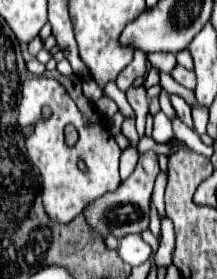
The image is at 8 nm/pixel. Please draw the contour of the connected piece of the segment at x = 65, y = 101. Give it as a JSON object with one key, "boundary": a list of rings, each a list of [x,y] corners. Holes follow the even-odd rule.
{"boundary":[[[31,77],[21,87],[21,100],[17,107],[19,111],[18,124],[20,127],[29,127],[29,133],[25,137],[27,143],[27,155],[33,161],[33,165],[39,169],[43,177],[43,191],[41,201],[45,207],[45,213],[53,217],[53,221],[69,223],[73,221],[89,201],[101,197],[107,191],[117,189],[121,183],[119,179],[119,145],[115,143],[113,135],[101,125],[101,123],[89,123],[77,109],[75,101],[67,95],[67,91],[61,87],[55,79],[45,77]],[[71,123],[77,133],[79,141],[75,147],[67,147],[63,141],[63,129]],[[83,159],[87,163],[87,171],[79,171],[77,161]]]}

